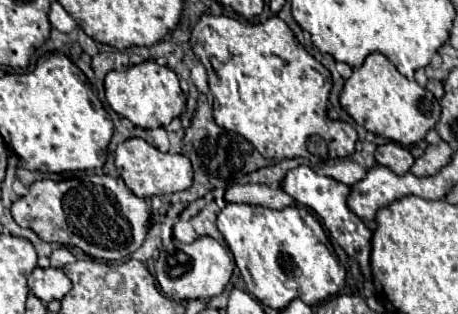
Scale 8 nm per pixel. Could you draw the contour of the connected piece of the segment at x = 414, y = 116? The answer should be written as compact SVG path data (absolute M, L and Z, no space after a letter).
M371 53L361 67L353 69L353 75L345 81L339 101L355 123L403 147L423 141L427 131L433 129L441 117L439 101L415 81L403 77L381 53Z

